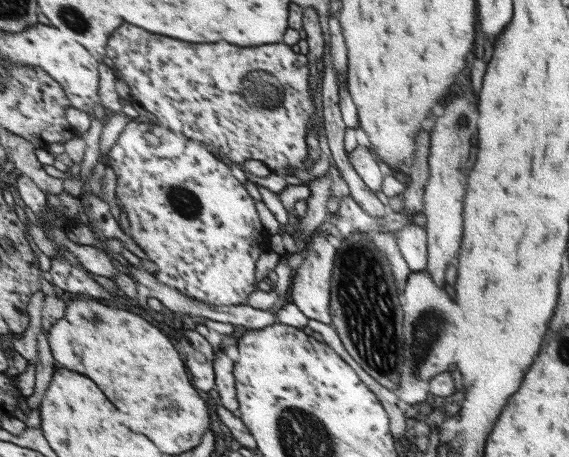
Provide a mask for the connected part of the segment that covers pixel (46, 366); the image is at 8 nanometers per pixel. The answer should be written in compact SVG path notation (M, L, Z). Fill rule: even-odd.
M42 332L40 333L40 361L36 367L37 385L35 393L27 398L31 408L39 409L39 407L42 407L54 381L57 367L58 361L54 355L49 336Z

